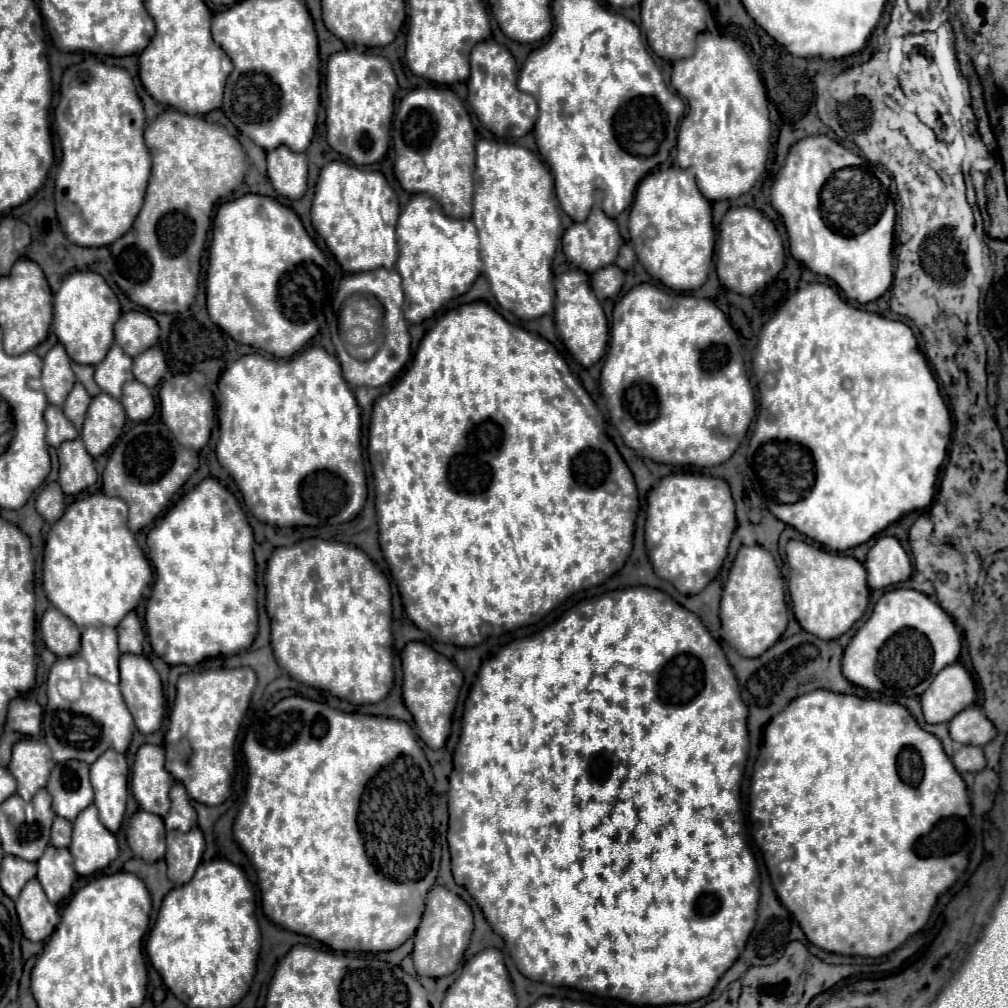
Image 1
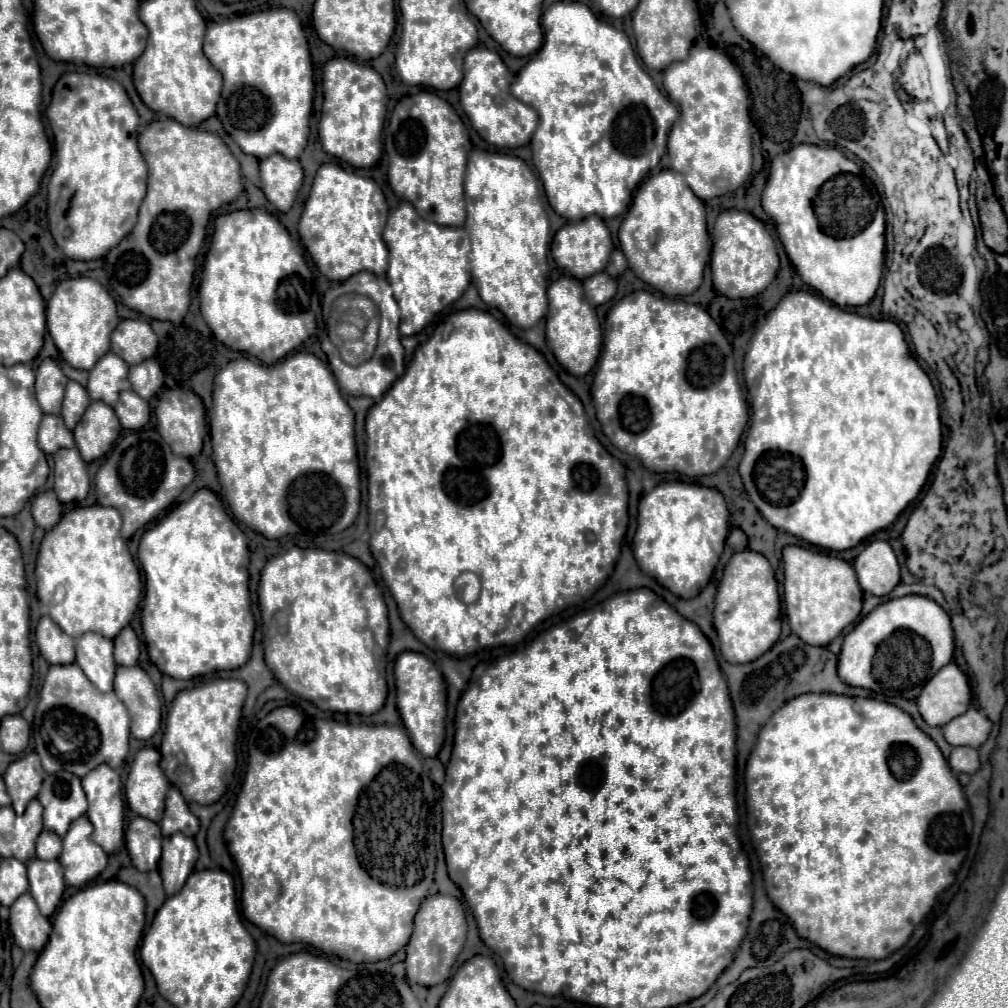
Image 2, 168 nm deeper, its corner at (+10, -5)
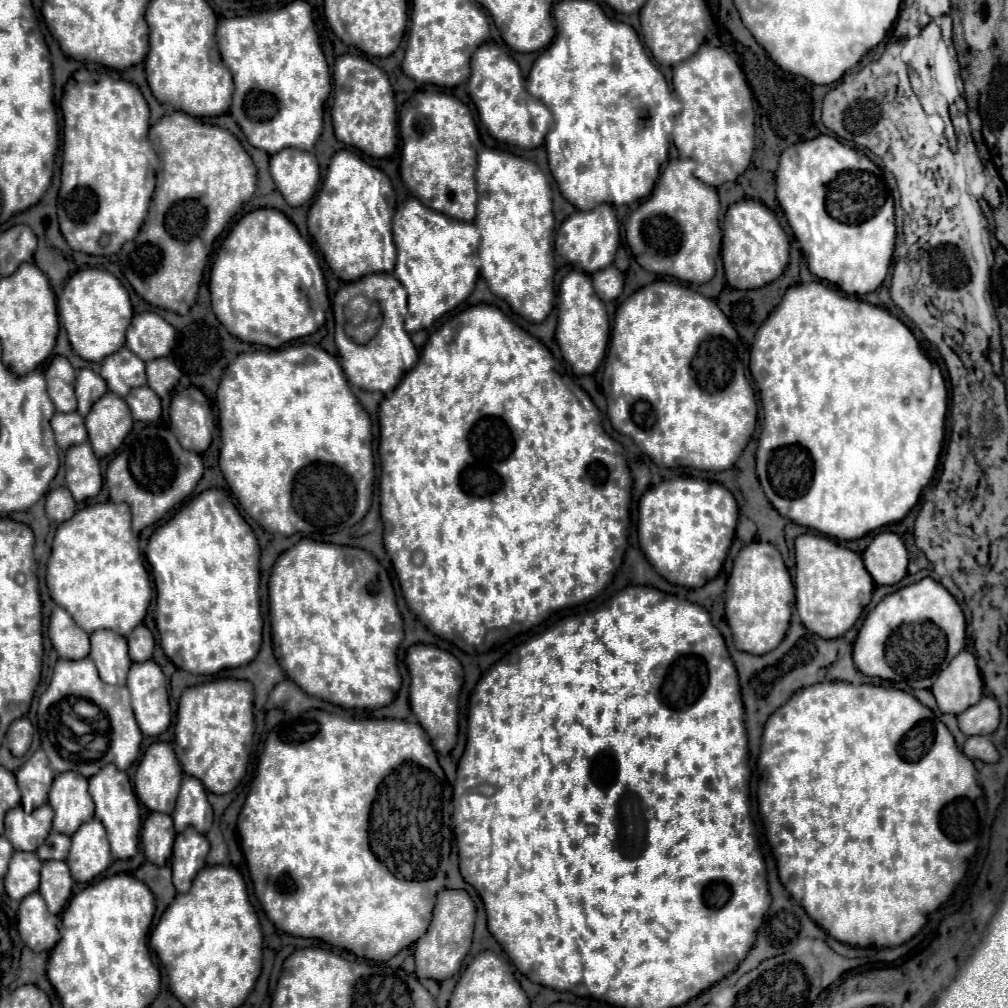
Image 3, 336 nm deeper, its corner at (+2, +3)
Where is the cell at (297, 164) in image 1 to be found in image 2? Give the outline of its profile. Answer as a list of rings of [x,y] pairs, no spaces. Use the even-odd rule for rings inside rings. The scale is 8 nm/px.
[[[272,154],[260,160],[260,188],[280,212],[288,212],[302,186],[302,166],[298,160],[288,160],[282,154]]]

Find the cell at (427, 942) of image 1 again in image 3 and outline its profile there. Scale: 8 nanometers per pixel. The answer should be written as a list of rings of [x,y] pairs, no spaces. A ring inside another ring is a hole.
[[[442,890],[442,892],[438,892],[430,928],[414,944],[413,956],[418,978],[432,978],[436,982],[442,982],[446,978],[452,978],[460,970],[462,960],[468,954],[470,944],[472,944],[474,920],[476,920],[476,906],[466,890]]]

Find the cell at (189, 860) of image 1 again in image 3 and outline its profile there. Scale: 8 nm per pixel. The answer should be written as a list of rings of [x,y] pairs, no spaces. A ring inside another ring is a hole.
[[[192,826],[176,836],[174,854],[172,854],[172,874],[178,892],[190,890],[194,876],[206,864],[208,850],[210,850],[210,842],[206,840],[206,836],[192,830]]]

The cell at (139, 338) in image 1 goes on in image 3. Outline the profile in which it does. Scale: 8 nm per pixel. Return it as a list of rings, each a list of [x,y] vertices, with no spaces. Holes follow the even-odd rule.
[[[156,312],[134,314],[126,332],[126,346],[144,362],[164,358],[172,352],[176,330]]]

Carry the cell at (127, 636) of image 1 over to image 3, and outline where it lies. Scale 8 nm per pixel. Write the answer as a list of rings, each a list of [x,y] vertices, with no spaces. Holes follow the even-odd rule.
[[[140,624],[134,628],[134,632],[128,636],[128,648],[130,648],[130,658],[134,662],[146,662],[152,658],[154,652],[154,636],[152,632]]]

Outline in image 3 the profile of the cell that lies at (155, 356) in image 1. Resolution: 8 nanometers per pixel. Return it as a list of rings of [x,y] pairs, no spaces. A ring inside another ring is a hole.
[[[156,358],[146,364],[146,376],[148,376],[148,386],[160,396],[168,396],[176,382],[180,380],[180,370],[170,358]]]

